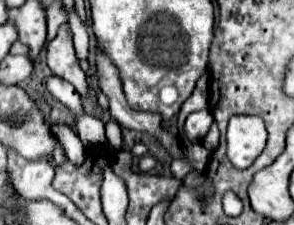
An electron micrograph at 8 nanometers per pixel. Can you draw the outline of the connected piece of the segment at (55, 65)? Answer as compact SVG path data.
M63 23L59 27L57 37L47 43L47 65L55 77L69 81L81 96L89 97L86 75L81 71L79 61L75 57L73 39L67 23Z

